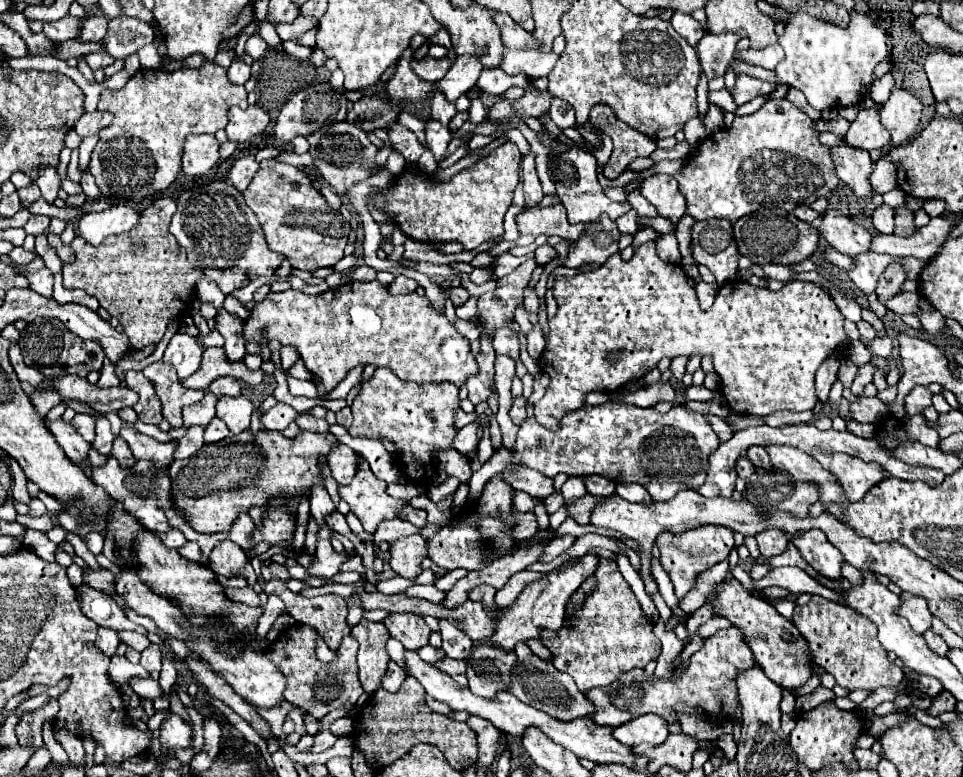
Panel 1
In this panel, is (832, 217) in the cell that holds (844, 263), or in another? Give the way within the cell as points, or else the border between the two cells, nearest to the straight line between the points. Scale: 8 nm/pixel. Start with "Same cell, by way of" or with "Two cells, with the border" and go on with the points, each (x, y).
Two cells, with the border (829, 247), (832, 247), (833, 249), (836, 249), (838, 252), (841, 252), (846, 256), (852, 257), (853, 259)

